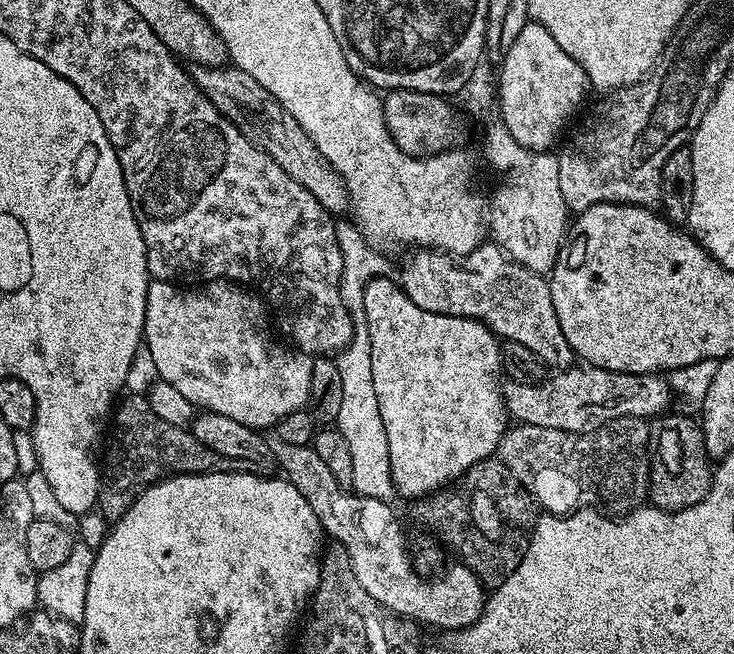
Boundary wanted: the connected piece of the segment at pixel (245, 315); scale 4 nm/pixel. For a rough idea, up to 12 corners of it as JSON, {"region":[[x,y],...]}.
{"region":[[152,280],[143,343],[197,409],[271,429],[313,357],[233,281]]}

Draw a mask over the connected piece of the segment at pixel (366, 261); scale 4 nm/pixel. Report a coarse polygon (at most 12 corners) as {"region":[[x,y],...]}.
{"region":[[336,220],[342,302],[355,325],[335,357],[340,429],[357,496],[397,495],[370,374],[364,287],[388,260]]}

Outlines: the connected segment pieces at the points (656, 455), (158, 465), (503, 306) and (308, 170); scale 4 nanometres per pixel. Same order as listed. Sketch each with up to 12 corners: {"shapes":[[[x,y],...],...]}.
{"shapes":[[[693,417],[648,433],[648,500],[667,512],[702,502],[713,461]],[[132,394],[114,412],[98,512],[169,476],[239,472]],[[491,242],[416,253],[414,306],[573,367],[551,283]],[[235,66],[190,75],[217,110],[325,210],[343,178],[266,86]]]}

